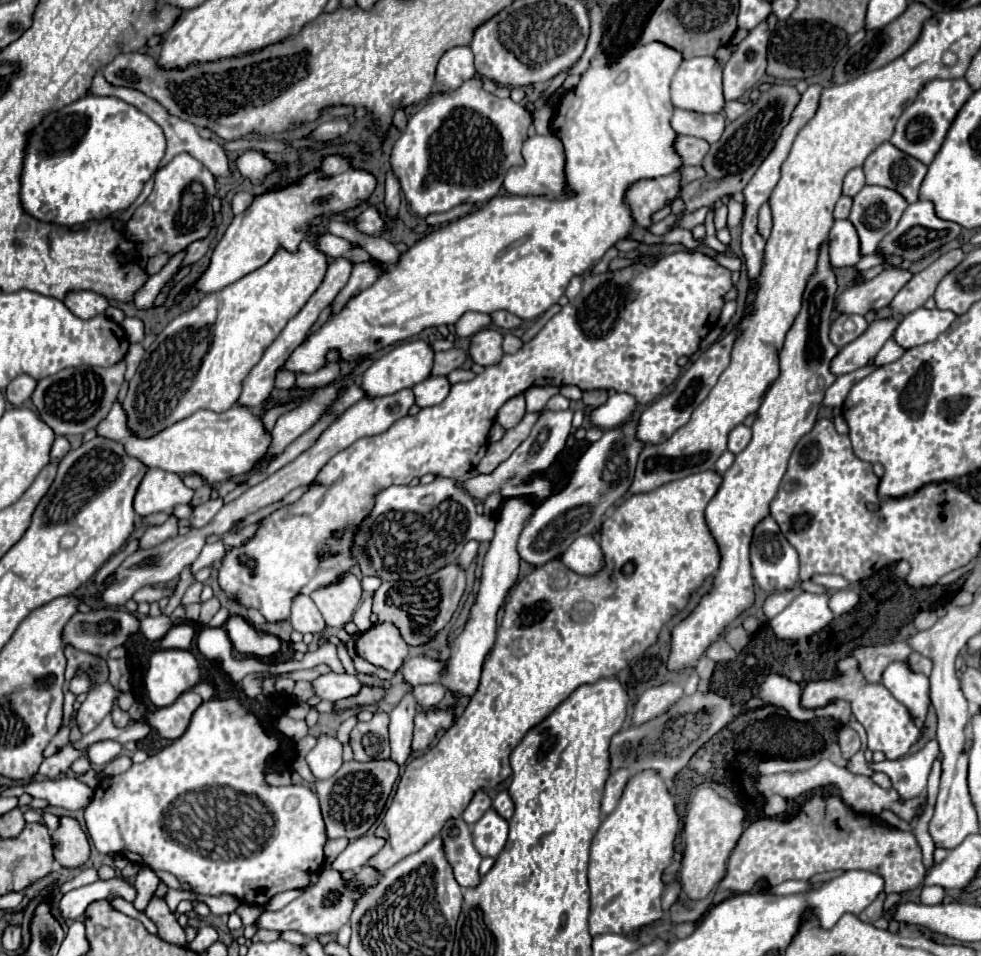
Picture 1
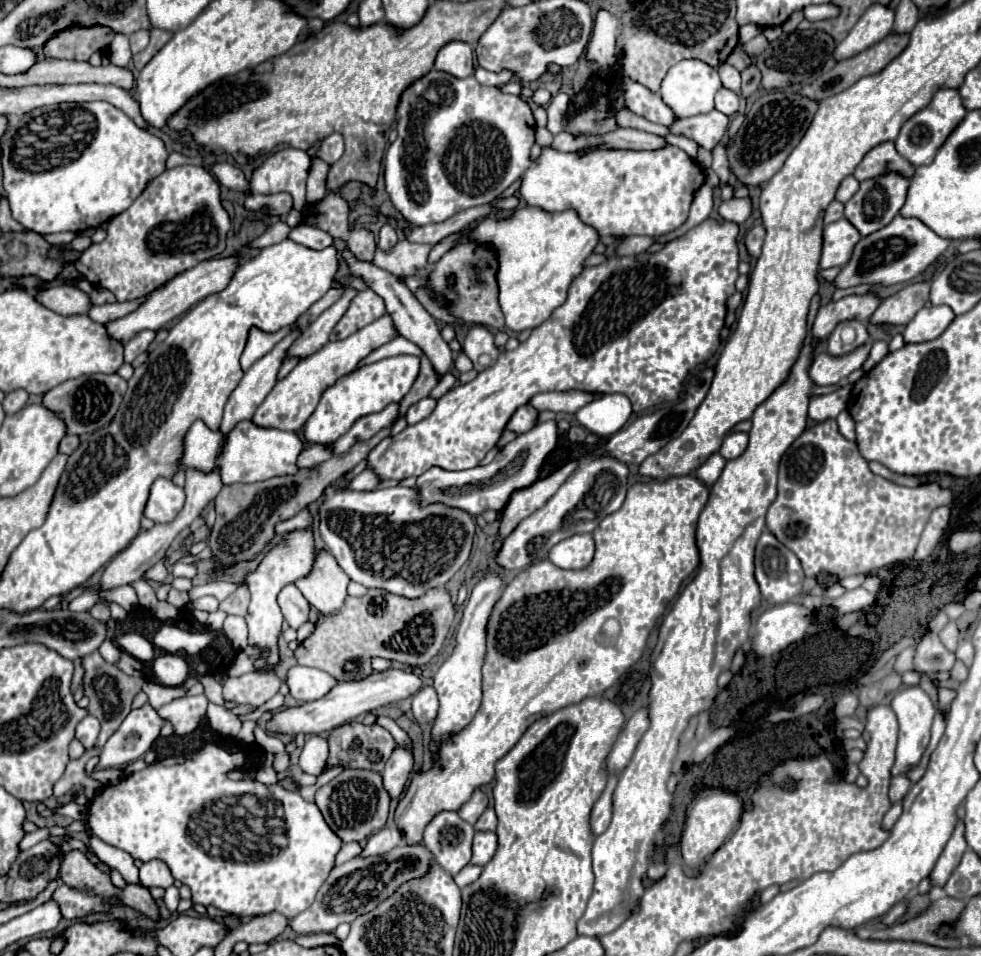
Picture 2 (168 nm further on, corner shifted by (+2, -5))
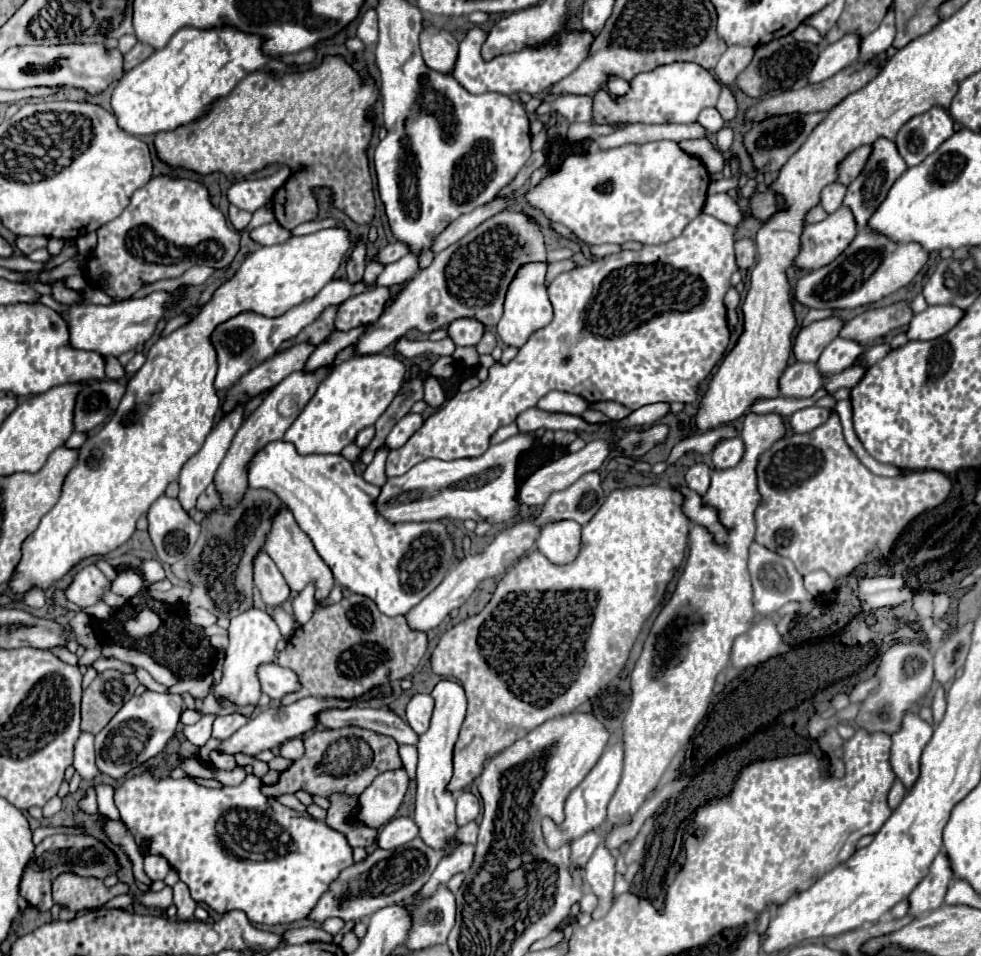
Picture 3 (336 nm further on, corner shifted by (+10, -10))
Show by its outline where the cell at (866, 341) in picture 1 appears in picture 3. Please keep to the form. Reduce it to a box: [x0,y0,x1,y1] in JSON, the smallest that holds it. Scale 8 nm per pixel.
[778,363,824,397]

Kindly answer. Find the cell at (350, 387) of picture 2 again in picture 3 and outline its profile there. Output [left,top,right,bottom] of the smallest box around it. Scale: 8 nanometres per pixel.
[284,355,406,455]

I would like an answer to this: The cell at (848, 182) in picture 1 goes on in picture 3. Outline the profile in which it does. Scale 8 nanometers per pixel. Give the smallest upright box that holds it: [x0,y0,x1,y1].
[820,183,846,213]

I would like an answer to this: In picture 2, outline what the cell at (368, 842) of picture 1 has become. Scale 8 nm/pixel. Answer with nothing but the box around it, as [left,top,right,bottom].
[360,826,402,858]

